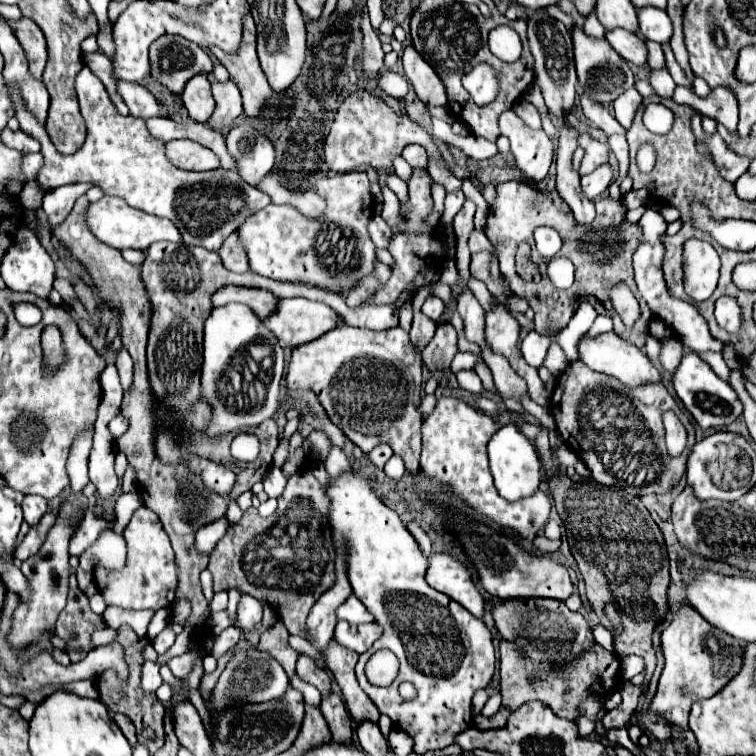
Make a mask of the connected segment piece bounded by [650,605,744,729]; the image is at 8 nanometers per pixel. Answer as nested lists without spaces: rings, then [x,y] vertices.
[[[682,605],[672,615],[672,621],[662,633],[662,649],[666,657],[666,667],[660,677],[656,697],[652,699],[650,715],[656,715],[676,727],[686,729],[690,705],[698,699],[708,699],[720,693],[720,689],[724,689],[724,685],[732,681],[736,673],[740,673],[744,647],[728,633],[712,627],[698,611]]]

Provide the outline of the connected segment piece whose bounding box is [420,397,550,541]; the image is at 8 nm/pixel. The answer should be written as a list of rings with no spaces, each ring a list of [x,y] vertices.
[[[440,397],[436,409],[422,423],[422,459],[420,467],[426,477],[446,485],[452,495],[460,497],[474,511],[486,515],[500,527],[516,531],[522,539],[534,541],[540,529],[548,523],[550,515],[550,499],[542,491],[532,495],[530,499],[522,499],[516,503],[504,501],[494,487],[493,477],[489,469],[487,445],[490,437],[500,429],[500,423],[490,415],[478,411],[476,407],[464,403],[456,397]]]

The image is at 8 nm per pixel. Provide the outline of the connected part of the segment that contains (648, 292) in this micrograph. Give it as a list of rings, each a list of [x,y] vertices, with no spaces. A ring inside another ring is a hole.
[[[648,207],[648,211],[642,215],[640,219],[640,225],[642,225],[642,231],[644,231],[644,239],[638,247],[638,251],[634,253],[634,281],[638,285],[638,291],[640,295],[646,299],[648,307],[652,309],[652,313],[660,319],[664,319],[670,327],[674,327],[674,331],[682,337],[684,345],[688,345],[688,349],[700,353],[700,351],[722,351],[722,343],[718,339],[714,339],[708,331],[708,323],[704,321],[704,317],[700,317],[698,309],[690,303],[684,303],[682,299],[674,297],[670,293],[670,289],[666,287],[666,281],[664,281],[664,275],[662,275],[662,261],[664,261],[664,243],[662,243],[662,237],[666,235],[666,227],[668,227],[668,221],[662,217],[660,211],[654,211]]]

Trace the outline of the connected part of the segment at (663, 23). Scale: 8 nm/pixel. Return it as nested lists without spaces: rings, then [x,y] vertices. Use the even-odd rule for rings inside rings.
[[[642,7],[638,11],[638,19],[640,19],[640,33],[648,41],[656,41],[656,43],[670,41],[672,21],[666,11],[656,9],[656,7]]]

